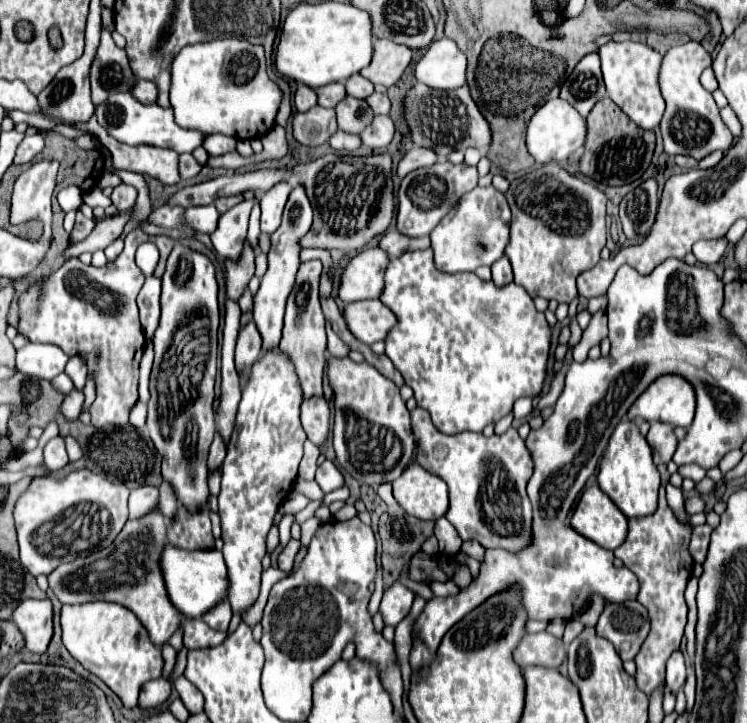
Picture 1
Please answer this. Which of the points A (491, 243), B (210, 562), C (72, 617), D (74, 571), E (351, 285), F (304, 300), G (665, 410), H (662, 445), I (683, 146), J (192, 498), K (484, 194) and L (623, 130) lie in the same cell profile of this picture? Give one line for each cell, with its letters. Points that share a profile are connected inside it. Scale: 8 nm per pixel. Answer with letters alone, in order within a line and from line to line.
A K
B
C
D
E
F
G
H
I
J
L

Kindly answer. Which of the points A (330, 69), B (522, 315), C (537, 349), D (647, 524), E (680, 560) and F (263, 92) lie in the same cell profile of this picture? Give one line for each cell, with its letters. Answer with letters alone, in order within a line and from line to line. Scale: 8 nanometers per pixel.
A
B C
D E
F

